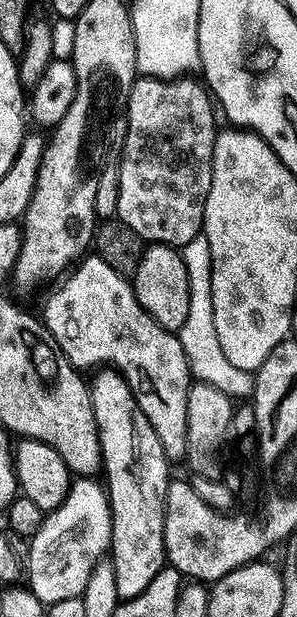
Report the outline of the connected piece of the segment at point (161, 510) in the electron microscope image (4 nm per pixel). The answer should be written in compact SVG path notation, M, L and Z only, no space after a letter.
M102 369L94 377L95 379L92 379L92 401L102 446L104 483L108 488L114 522L110 549L112 562L116 569L118 598L125 601L140 597L140 593L144 593L144 589L148 589L148 585L152 585L152 581L156 581L156 576L168 566L164 521L166 520L166 498L172 482L172 476L170 476L172 463L166 457L164 445L160 445L160 437L156 429L152 429L148 417L144 417L144 413L138 408L132 389L126 383L126 376L114 369Z

